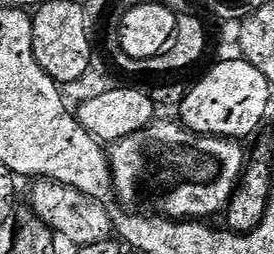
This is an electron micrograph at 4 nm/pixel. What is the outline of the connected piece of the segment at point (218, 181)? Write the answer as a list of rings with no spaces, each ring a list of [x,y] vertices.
[[[155,120],[140,132],[132,132],[124,140],[113,143],[109,151],[110,168],[117,197],[121,205],[134,208],[141,194],[151,194],[158,205],[157,213],[163,218],[175,220],[210,220],[213,214],[221,215],[242,180],[242,172],[248,165],[248,157],[242,151],[243,143],[233,138],[213,138],[210,134],[197,134],[181,121]]]

